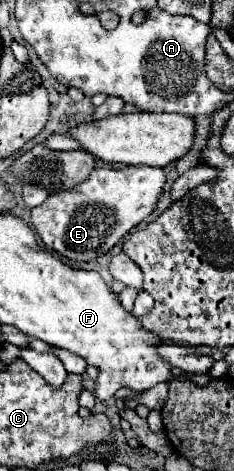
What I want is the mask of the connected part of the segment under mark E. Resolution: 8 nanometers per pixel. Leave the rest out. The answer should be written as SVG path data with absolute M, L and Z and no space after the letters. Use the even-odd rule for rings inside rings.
M154 166L94 168L74 190L62 190L32 208L32 224L42 242L60 256L76 262L90 262L106 254L136 224L140 224L160 202L166 174Z

